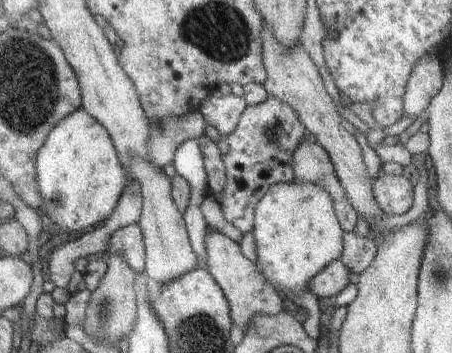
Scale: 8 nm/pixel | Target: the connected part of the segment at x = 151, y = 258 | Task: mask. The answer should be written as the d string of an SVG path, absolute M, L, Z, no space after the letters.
M132 155L127 170L134 182L141 188L143 208L139 226L145 243L145 271L148 278L164 287L186 275L197 267L197 259L192 251L183 214L180 213L171 198L171 178L164 170L152 162Z

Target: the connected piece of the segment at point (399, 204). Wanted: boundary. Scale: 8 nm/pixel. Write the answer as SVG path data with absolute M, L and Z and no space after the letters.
M382 174L370 182L379 210L388 216L402 216L413 205L414 188L402 175Z

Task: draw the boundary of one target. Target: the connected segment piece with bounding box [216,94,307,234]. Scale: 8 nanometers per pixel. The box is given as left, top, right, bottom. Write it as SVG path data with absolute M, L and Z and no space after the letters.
M269 94L269 98L262 104L248 105L236 129L226 135L226 142L230 148L228 148L227 154L221 156L221 160L225 167L227 184L224 186L223 192L216 197L216 201L220 204L224 218L240 232L246 234L253 230L256 204L263 198L271 185L291 184L296 181L293 172L293 155L306 134L306 128L300 123L296 112L288 104Z

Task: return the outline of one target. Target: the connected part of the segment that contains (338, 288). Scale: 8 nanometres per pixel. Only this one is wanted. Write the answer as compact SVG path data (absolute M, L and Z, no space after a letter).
M340 260L326 266L309 285L312 294L320 297L335 298L350 283L350 270Z

